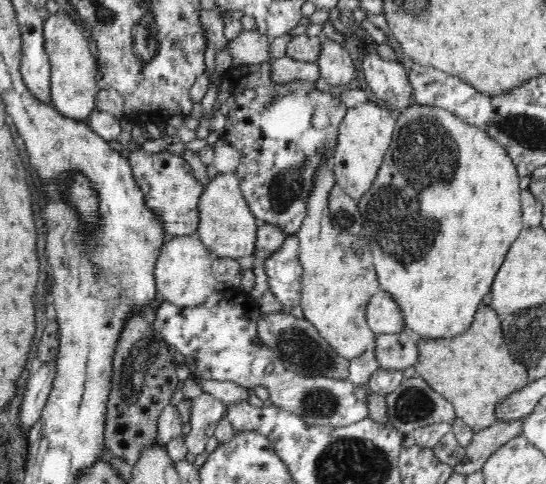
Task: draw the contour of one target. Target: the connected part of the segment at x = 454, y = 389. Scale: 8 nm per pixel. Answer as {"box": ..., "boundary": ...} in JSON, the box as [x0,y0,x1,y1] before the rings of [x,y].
{"box":[415,306,530,433],"boundary":[[[490,306],[477,308],[472,326],[464,334],[454,338],[418,339],[418,360],[415,376],[422,379],[452,403],[457,419],[470,427],[474,433],[495,424],[496,406],[504,402],[512,392],[518,392],[530,383],[528,369],[518,363],[505,346],[502,317]]]}

